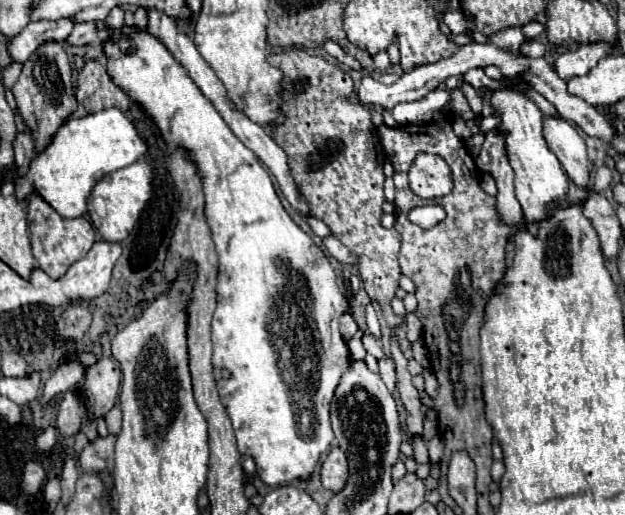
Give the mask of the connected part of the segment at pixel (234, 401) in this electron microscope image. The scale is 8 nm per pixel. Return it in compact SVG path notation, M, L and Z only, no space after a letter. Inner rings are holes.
M123 25L121 29L107 27L105 31L107 39L103 51L111 81L143 107L167 143L187 151L203 183L205 219L219 255L217 309L211 323L213 367L231 373L229 379L217 381L217 391L231 419L237 449L241 455L253 457L257 475L265 485L277 487L293 479L305 479L313 473L321 453L325 453L333 441L329 403L339 385L339 375L351 361L347 343L339 333L339 315L347 311L347 299L335 283L335 273L325 253L283 209L269 171L261 165L257 155L235 137L213 103L201 93L159 37L137 25ZM121 41L131 41L135 49L123 51L119 47Z

